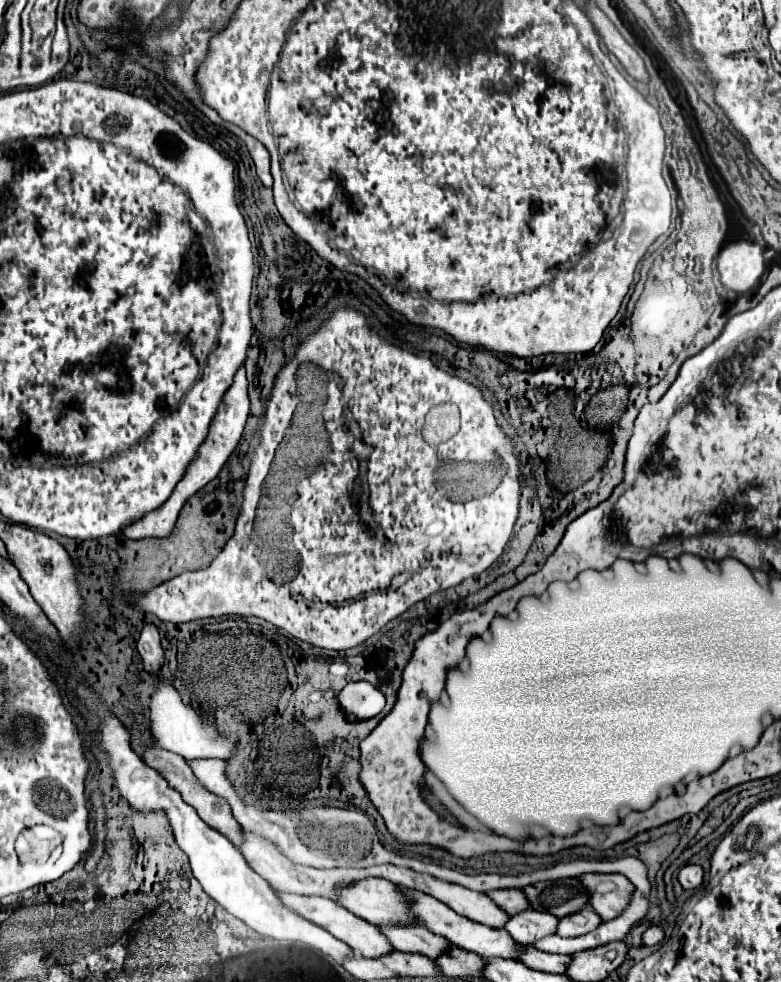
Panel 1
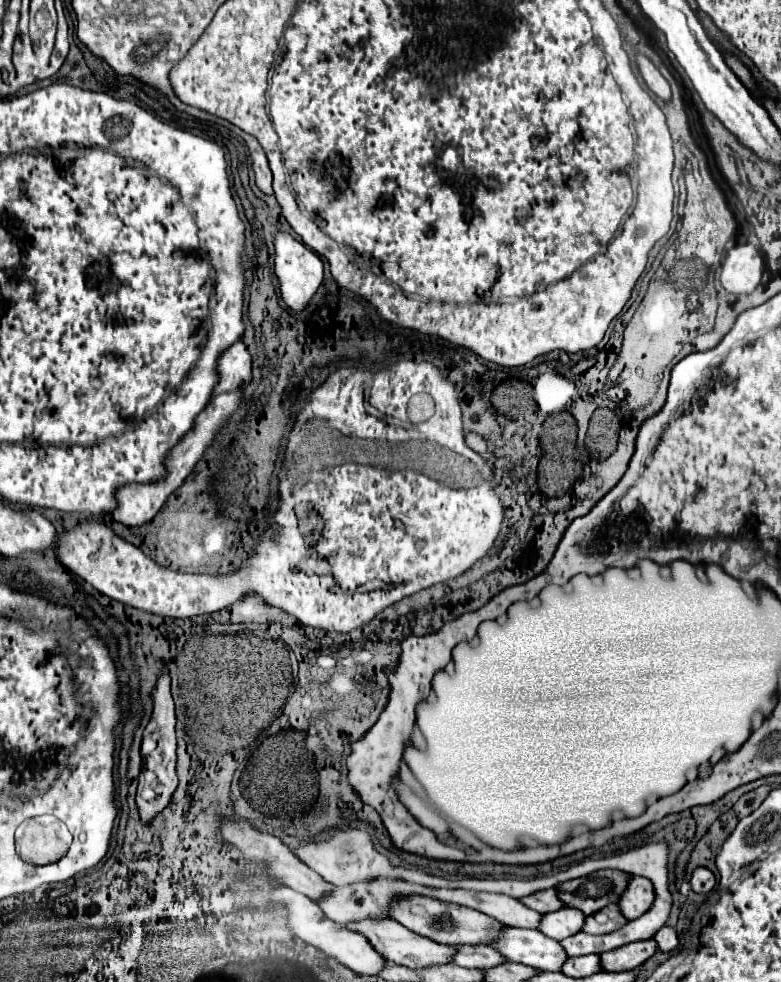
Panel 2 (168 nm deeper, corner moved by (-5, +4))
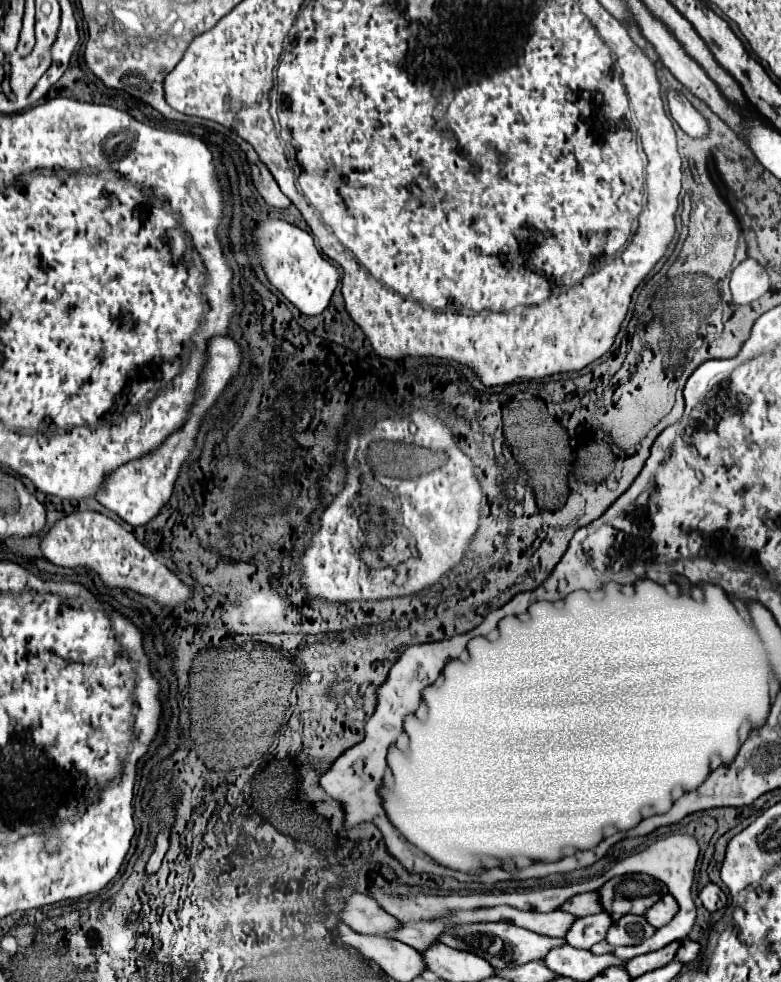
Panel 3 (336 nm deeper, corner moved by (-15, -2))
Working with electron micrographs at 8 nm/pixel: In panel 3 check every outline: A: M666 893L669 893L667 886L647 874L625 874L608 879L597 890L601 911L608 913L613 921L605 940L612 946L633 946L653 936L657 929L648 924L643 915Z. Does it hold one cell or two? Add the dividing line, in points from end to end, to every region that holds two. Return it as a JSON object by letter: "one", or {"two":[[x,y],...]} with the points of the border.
{"A":{"two":[[642,915],[625,913],[613,922]]}}

